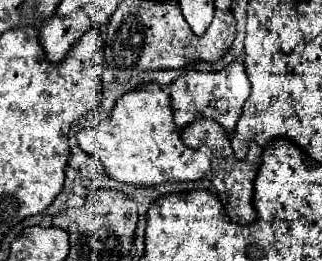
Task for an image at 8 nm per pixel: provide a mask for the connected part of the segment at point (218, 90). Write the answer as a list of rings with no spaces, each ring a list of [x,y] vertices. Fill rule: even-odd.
[[[235,60],[235,62],[231,62],[229,66],[225,66],[223,70],[217,70],[217,72],[185,70],[175,82],[169,84],[175,124],[179,128],[183,128],[183,126],[199,120],[199,118],[213,118],[227,132],[233,132],[235,124],[237,124],[237,118],[241,116],[243,102],[247,100],[249,92],[251,92],[249,76],[247,76],[241,60]]]

